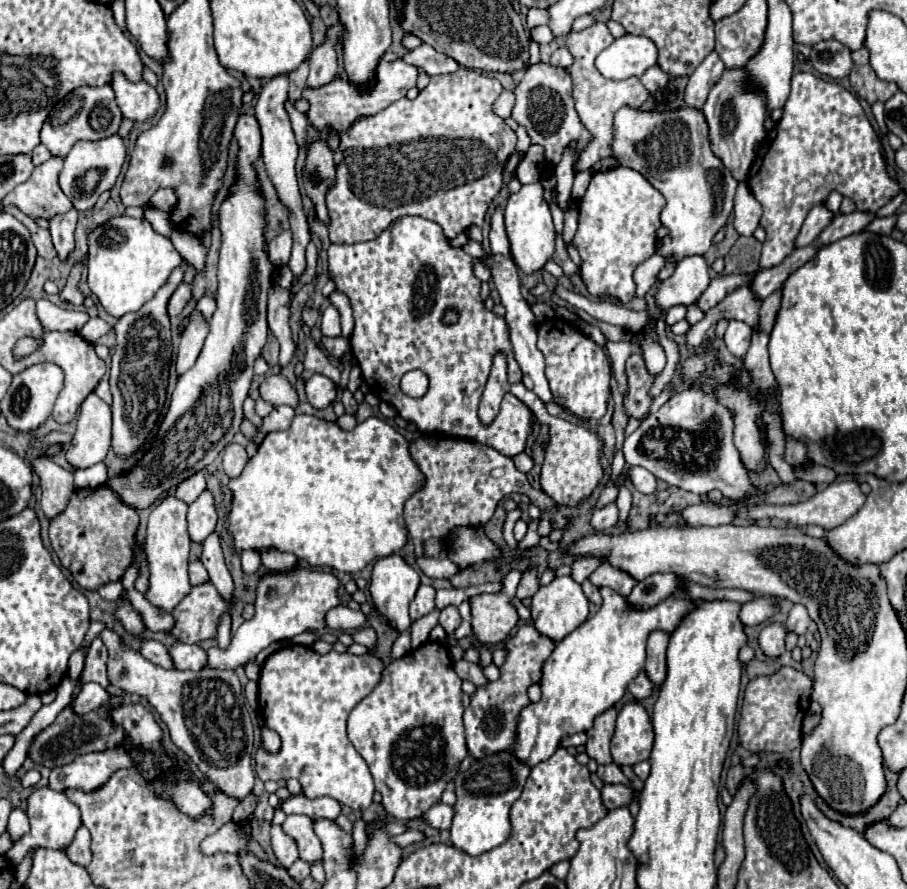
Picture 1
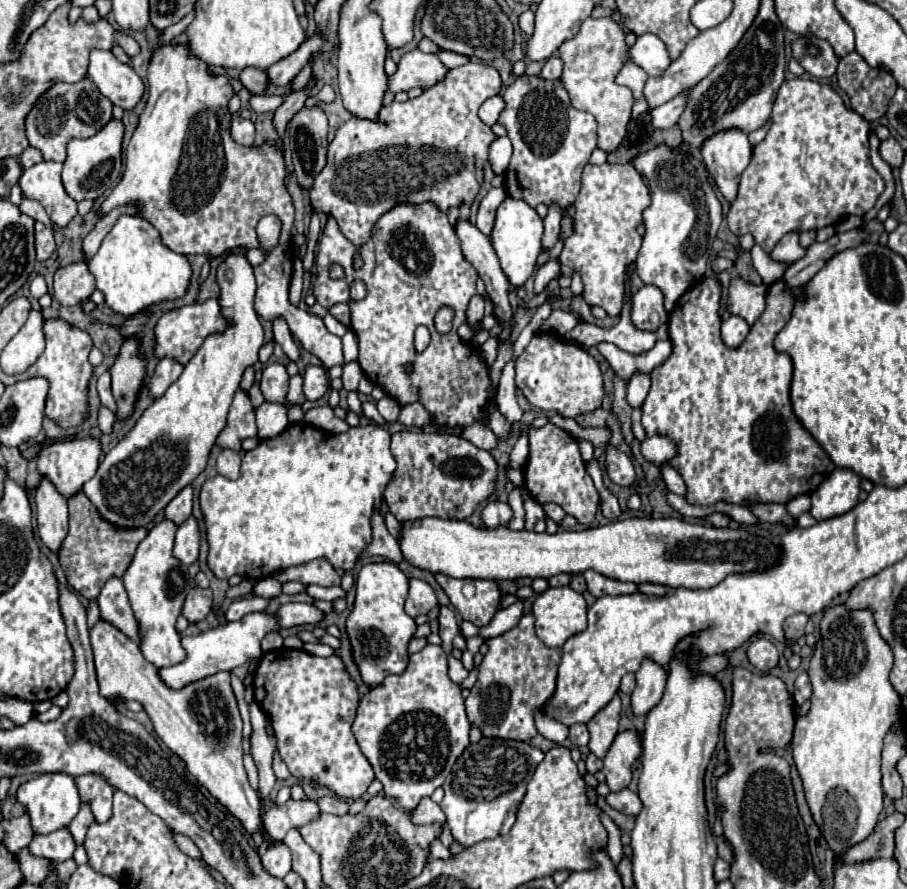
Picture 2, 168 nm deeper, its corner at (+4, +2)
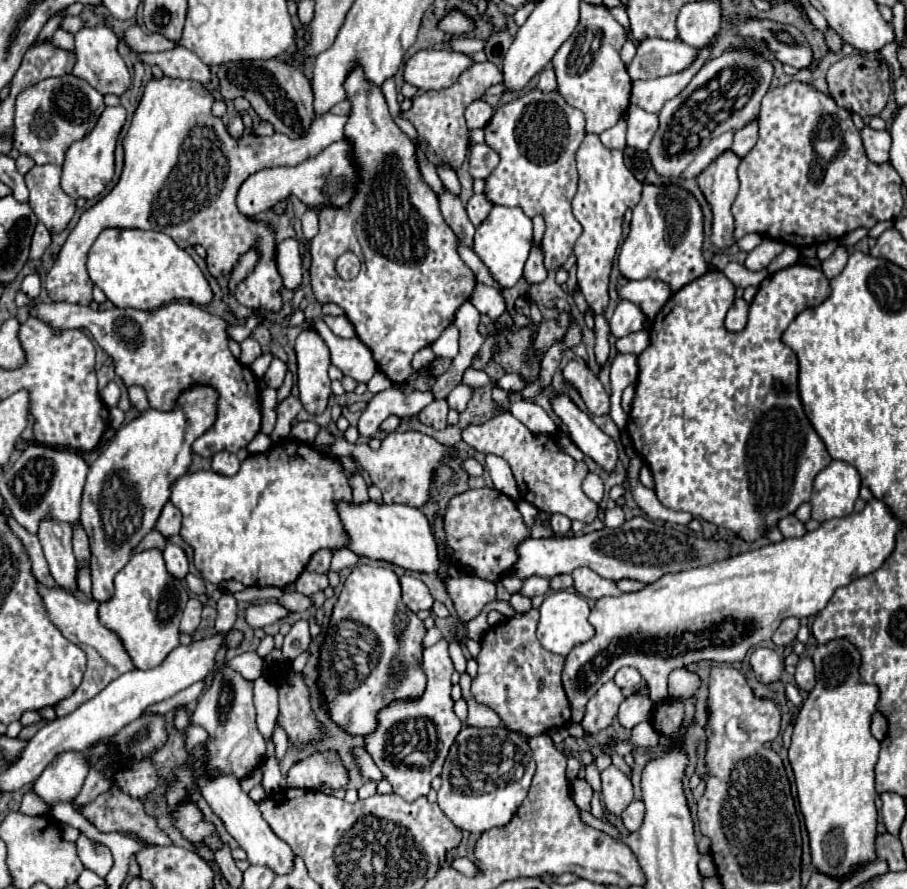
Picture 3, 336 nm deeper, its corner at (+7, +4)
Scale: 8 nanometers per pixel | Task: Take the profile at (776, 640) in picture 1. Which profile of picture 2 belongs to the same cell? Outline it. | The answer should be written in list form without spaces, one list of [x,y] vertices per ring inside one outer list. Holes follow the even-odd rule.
[[[758,638],[748,648],[748,660],[754,668],[762,672],[770,672],[778,664],[778,650],[770,640]]]

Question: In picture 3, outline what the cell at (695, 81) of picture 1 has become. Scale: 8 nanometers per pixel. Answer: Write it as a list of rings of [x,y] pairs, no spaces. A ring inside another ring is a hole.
[[[629,106],[629,120],[627,120],[627,146],[637,150],[647,150],[655,132],[659,128],[659,116],[649,114],[637,106]]]

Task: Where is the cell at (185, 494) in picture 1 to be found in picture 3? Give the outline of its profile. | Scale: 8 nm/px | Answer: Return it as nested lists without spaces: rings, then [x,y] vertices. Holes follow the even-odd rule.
[[[167,502],[165,508],[163,508],[163,512],[161,512],[161,516],[159,516],[159,520],[157,520],[155,530],[159,530],[163,536],[169,538],[169,536],[173,536],[173,534],[179,534],[179,530],[181,530],[181,520],[183,520],[181,512],[179,512],[171,502]]]

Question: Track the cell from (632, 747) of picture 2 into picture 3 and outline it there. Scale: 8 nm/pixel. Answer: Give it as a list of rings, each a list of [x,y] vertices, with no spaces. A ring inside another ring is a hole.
[[[611,764],[609,768],[605,768],[601,772],[601,780],[603,780],[603,802],[607,812],[613,814],[621,814],[625,810],[625,806],[633,800],[633,786],[631,786],[631,778],[621,772],[615,764]]]

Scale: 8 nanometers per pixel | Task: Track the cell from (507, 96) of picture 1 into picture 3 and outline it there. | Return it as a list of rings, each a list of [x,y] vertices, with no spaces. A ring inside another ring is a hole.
[[[475,100],[465,110],[465,120],[467,120],[469,128],[485,128],[485,124],[491,120],[491,116],[493,116],[493,108],[485,100]]]

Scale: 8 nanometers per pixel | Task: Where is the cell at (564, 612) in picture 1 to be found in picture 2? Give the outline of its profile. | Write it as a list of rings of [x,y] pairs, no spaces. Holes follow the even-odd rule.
[[[548,588],[532,608],[538,638],[550,648],[562,648],[568,638],[586,630],[586,610],[586,600],[572,588]]]

